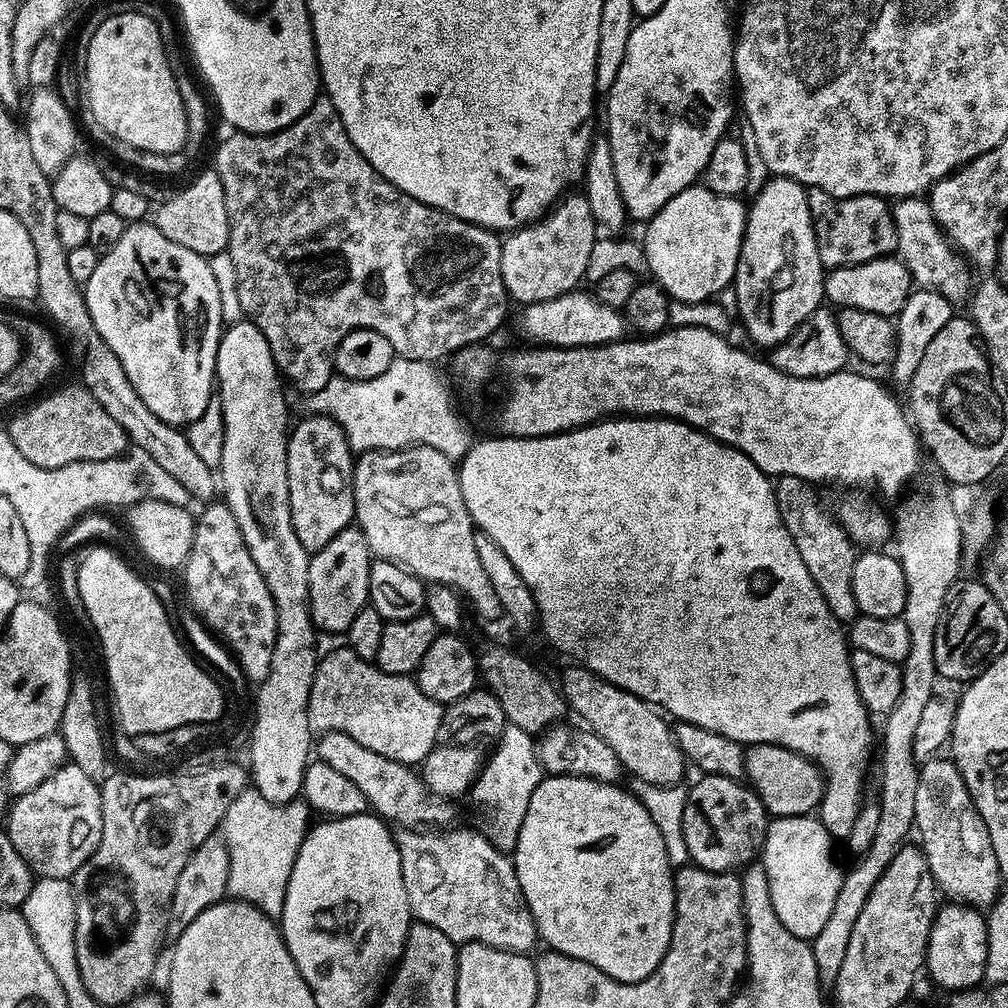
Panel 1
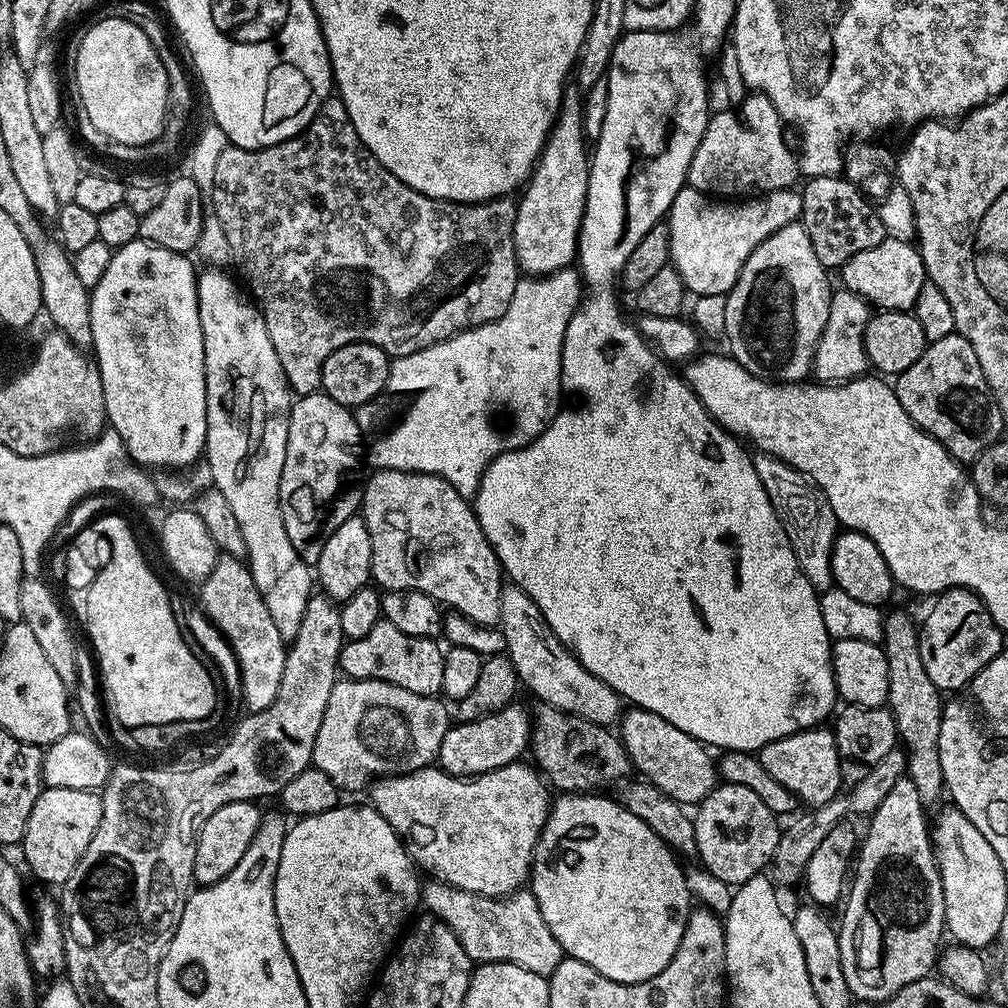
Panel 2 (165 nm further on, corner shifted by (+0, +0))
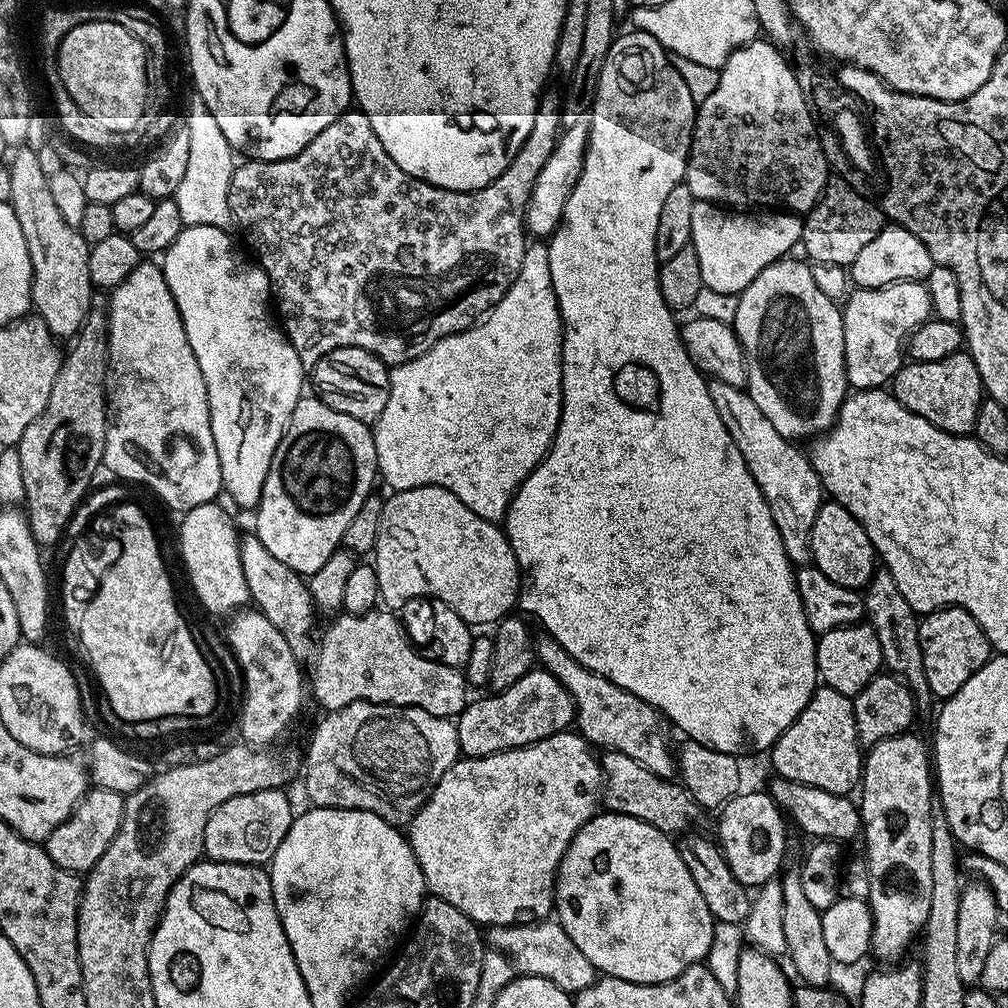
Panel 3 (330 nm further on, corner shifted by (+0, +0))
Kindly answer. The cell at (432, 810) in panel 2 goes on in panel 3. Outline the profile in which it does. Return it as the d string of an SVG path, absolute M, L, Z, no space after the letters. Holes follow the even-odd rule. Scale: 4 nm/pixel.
M565 730L521 748L508 748L504 752L495 752L489 756L457 759L456 763L450 766L450 770L446 770L446 774L442 774L442 778L436 783L436 789L432 791L427 802L416 809L412 823L406 828L408 846L411 855L416 858L418 871L424 876L427 891L433 896L442 898L442 902L450 902L450 906L462 910L462 914L469 916L477 926L534 924L537 920L551 917L554 912L558 866L566 854L574 834L578 834L580 827L597 815L598 805L602 800L602 764L595 754L597 755L579 731Z

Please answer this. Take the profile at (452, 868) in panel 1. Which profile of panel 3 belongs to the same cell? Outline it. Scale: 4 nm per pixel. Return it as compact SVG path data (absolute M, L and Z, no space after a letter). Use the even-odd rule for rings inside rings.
M545 918L534 924L492 926L487 929L486 940L495 951L504 953L512 961L517 973L552 980L554 986L563 992L575 994L598 979L590 958L586 958L586 954L582 954L582 950L570 942L570 934L566 934L564 927L555 919Z

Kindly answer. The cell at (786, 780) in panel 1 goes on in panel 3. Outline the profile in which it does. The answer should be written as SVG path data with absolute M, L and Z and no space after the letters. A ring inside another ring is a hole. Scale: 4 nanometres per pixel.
M827 686L817 687L806 710L798 714L796 721L772 745L770 755L771 771L779 778L808 787L818 787L819 790L829 791L830 794L848 796L855 793L862 779L862 745L856 739L852 697Z

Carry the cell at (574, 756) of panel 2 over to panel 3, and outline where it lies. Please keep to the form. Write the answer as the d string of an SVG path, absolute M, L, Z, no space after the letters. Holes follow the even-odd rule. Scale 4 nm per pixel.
M621 752L603 753L602 804L609 812L638 818L638 822L646 822L669 834L680 834L691 829L688 827L698 813L698 805L683 783L654 774L646 766L634 762L634 758L626 758L626 754Z

